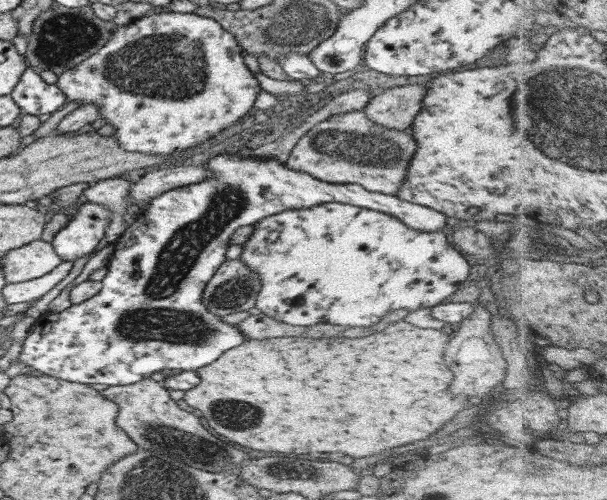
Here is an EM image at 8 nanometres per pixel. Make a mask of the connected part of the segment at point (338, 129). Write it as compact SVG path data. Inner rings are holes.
M355 110L331 115L308 129L289 152L284 165L293 171L319 175L321 169L315 169L315 151L319 151L321 155L329 155L329 171L323 169L323 173L329 175L329 179L318 179L319 181L329 181L331 184L357 184L370 192L377 191L395 196L397 189L401 187L401 181L405 179L405 171L415 149L417 143L411 135L374 124L362 110ZM347 165L353 167L353 171L345 171Z

